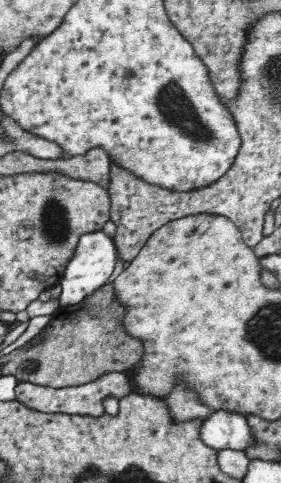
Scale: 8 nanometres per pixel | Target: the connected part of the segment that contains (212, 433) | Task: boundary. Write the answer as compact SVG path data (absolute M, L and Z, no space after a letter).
M231 412L211 413L202 428L203 441L219 452L232 450L247 455L249 450L260 448L249 418Z

